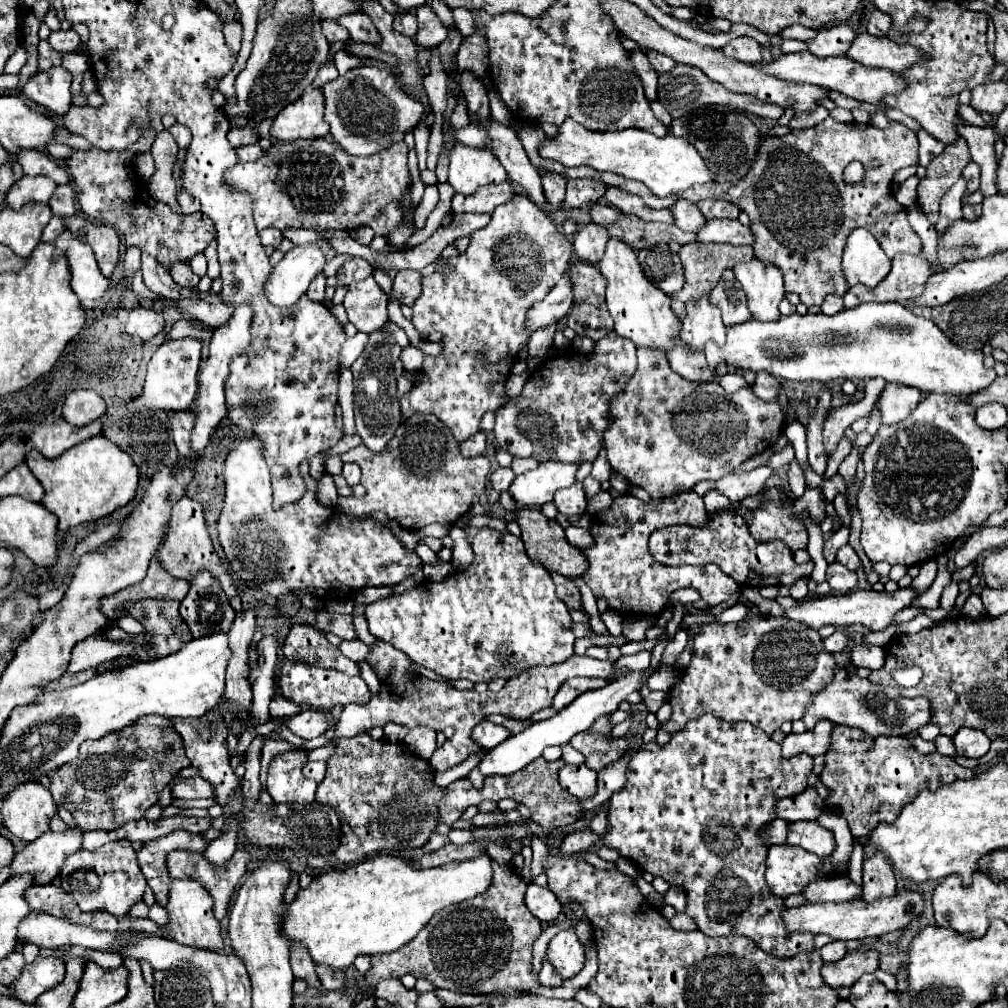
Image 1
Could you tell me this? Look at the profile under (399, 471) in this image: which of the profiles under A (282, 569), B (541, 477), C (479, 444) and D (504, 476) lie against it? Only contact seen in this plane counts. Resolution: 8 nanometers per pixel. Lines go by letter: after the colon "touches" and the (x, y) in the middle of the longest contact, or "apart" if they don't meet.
A: touches (351, 515)
B: apart
C: touches (466, 456)
D: touches (488, 477)

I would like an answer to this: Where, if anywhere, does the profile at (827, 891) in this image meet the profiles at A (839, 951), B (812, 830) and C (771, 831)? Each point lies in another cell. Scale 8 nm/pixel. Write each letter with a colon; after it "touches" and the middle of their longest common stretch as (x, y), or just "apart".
A: apart
B: apart
C: apart

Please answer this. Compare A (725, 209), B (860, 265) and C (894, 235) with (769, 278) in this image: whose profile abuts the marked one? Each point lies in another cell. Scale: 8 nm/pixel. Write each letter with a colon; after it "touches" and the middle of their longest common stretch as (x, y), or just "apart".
A: apart
B: apart
C: touches (776, 267)

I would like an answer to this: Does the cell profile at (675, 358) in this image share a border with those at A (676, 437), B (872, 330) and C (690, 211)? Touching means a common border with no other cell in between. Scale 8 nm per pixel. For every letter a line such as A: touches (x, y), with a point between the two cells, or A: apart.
A: touches (681, 375)
B: touches (707, 361)
C: apart

